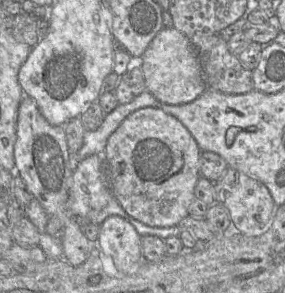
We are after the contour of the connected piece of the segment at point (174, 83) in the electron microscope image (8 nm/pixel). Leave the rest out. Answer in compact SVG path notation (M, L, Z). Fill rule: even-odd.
M163 27L138 60L146 90L158 101L169 105L192 102L207 88L203 66L190 39L174 27Z

